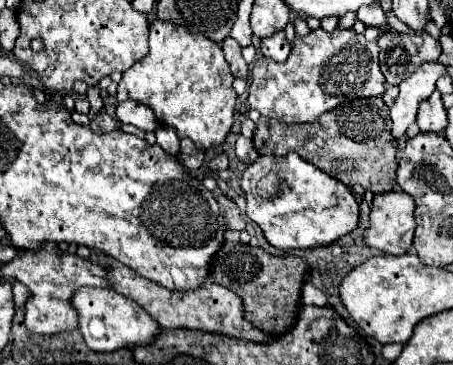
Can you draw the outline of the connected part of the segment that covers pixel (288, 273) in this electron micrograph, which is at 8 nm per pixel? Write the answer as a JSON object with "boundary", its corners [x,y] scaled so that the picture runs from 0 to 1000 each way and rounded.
{"boundary":[[[497,666],[470,715],[466,759],[536,819],[541,863],[563,896],[585,912],[625,918],[625,907],[634,907],[656,879],[669,775],[678,770],[682,742],[682,721],[664,704],[607,704],[572,677],[554,677],[541,666]]]}

